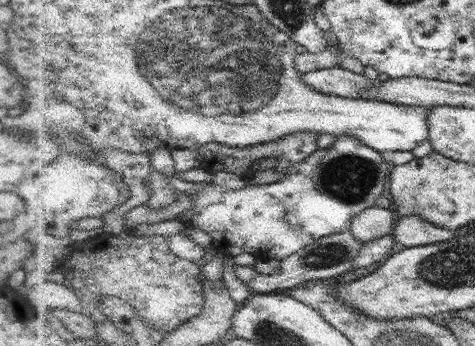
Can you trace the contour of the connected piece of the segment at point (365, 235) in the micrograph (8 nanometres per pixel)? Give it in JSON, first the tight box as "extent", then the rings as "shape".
{"extent":[351,204,398,243],"shape":[[[376,204],[353,219],[351,230],[358,239],[366,243],[393,233],[398,220],[398,213],[394,207],[385,208]]]}

